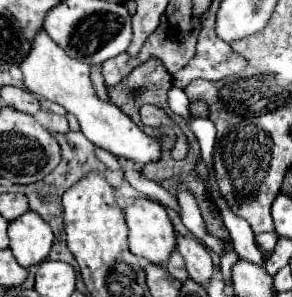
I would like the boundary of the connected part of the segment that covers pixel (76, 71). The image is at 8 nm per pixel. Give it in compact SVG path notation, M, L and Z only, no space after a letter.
M43 28L35 34L35 38L31 42L31 50L29 50L27 58L21 62L21 72L23 72L23 84L27 86L27 90L37 96L43 96L45 100L61 104L69 114L73 114L79 120L81 132L95 146L105 148L115 156L125 156L125 158L133 160L135 164L155 162L161 158L159 138L147 136L119 108L115 108L111 102L99 100L93 90L91 78L89 78L89 64L69 58L63 52L63 48L59 44L55 44Z

